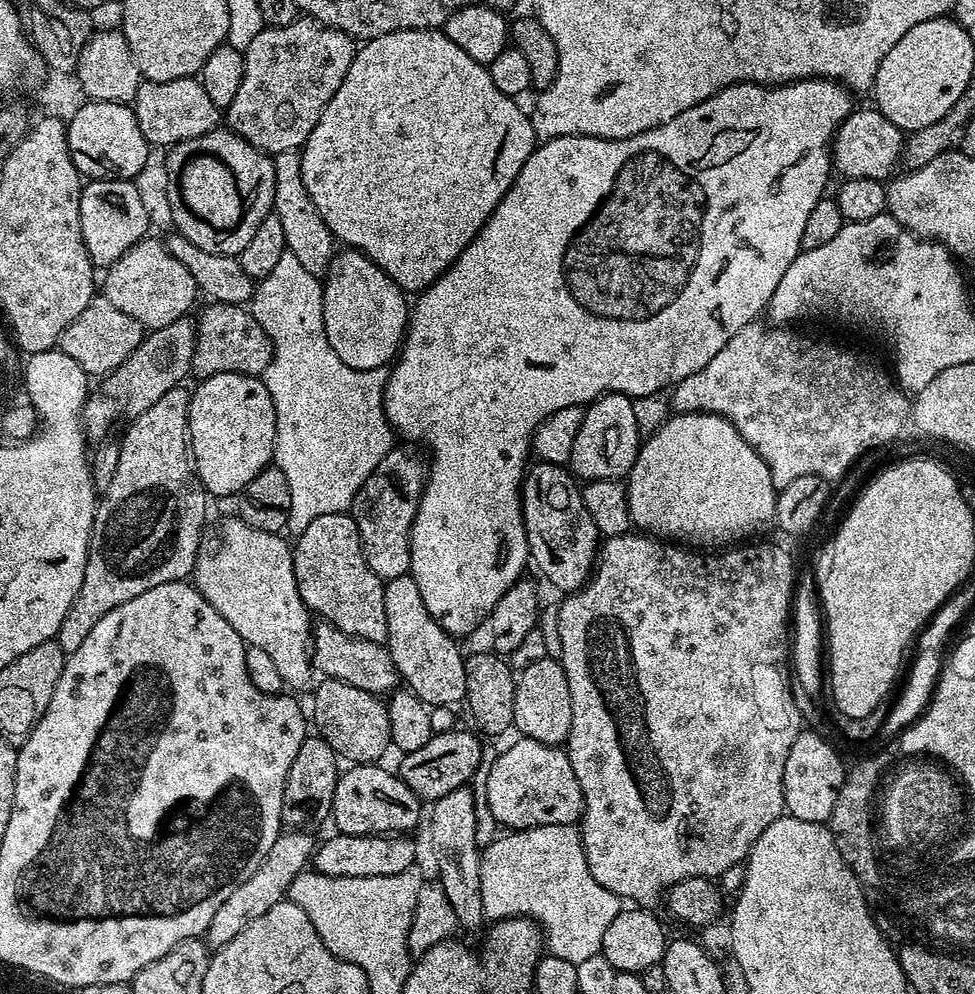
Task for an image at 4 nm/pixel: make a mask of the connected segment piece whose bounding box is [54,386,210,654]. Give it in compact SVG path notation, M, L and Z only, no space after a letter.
M177 386L166 390L166 394L162 394L162 398L158 398L158 402L154 402L154 406L150 406L150 410L138 414L135 420L127 425L128 429L124 432L124 440L122 439L120 453L118 454L118 471L115 472L114 478L110 478L110 486L102 489L102 495L99 497L98 507L94 514L92 537L88 543L86 574L82 574L82 586L78 590L66 618L62 618L62 626L57 630L54 637L56 644L65 654L78 650L78 646L82 646L82 641L86 639L86 634L90 634L90 630L94 630L94 625L105 614L110 614L110 610L114 610L114 606L122 606L122 602L130 602L130 598L138 598L138 594L146 594L146 590L150 590L154 586L162 586L171 580L187 581L193 575L196 557L199 556L202 547L200 535L204 532L204 519L208 516L210 497L201 486L200 479L196 476L196 469L190 459L190 445L188 442L189 399L190 392L187 387Z

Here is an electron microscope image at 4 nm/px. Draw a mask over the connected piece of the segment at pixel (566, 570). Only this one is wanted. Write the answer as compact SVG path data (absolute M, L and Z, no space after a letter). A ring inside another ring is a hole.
M536 462L527 469L522 485L520 505L524 511L524 529L528 539L528 554L531 563L560 591L571 594L584 587L598 563L598 545L602 537L594 526L594 518L586 510L580 493L581 485L567 467L558 464Z

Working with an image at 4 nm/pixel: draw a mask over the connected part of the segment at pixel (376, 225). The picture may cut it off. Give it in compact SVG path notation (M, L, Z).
M398 30L394 34L382 34L373 40L365 40L357 47L356 57L350 62L350 70L346 70L346 78L342 78L342 86L338 86L334 98L330 98L322 118L318 118L318 126L314 126L310 138L299 153L302 181L310 202L314 202L322 222L341 245L371 258L382 271L390 274L392 281L403 288L405 293L419 294L459 258L466 246L470 246L498 202L502 202L506 190L510 190L510 186L518 178L532 149L537 147L536 132L532 129L529 113L525 109L523 112L516 104L519 103L513 97L502 94L502 90L494 86L487 67L474 62L474 58L470 58L470 54L462 50L462 46L450 42L443 30Z

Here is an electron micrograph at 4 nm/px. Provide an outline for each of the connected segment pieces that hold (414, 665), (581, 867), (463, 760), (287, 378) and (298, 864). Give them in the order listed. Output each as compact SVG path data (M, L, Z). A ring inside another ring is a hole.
M409 574L387 581L386 598L387 650L396 667L396 675L410 691L429 706L461 703L466 694L465 653L460 653L457 637L442 630L440 623L426 610L418 582Z
M573 824L509 831L480 853L482 906L489 921L527 916L540 926L547 951L576 965L600 954L602 938L622 907L619 896L601 886L586 866L580 830Z
M453 730L433 734L426 746L413 752L405 752L399 757L397 775L424 802L433 802L454 790L471 785L472 775L479 770L480 759L484 756L480 749L481 737L475 731L472 732Z
M284 251L282 258L278 258L274 270L270 270L270 274L266 274L263 280L255 285L250 301L250 311L252 317L258 322L258 326L262 326L262 330L266 330L272 343L272 361L266 366L262 379L274 402L274 414L276 415L274 464L275 467L282 470L282 474L286 474L286 482L290 486L290 518L287 531L298 534L302 530L306 530L306 526L310 526L310 522L314 522L314 518L322 518L322 514L348 512L358 490L362 490L362 482L366 482L366 478L370 478L370 474L374 474L378 462L382 462L382 458L386 458L386 454L390 454L390 450L394 446L394 440L392 440L394 429L384 413L384 387L388 381L389 369L387 367L354 368L352 365L342 362L342 358L338 358L338 354L334 354L334 346L330 346L324 333L324 286L321 277L307 271L298 262L297 255L292 252Z
M308 830L281 831L274 846L270 846L268 857L264 859L262 866L258 866L258 870L254 870L254 874L250 874L250 878L246 878L246 882L242 882L242 886L235 888L226 897L226 902L218 906L206 933L209 949L215 950L226 946L226 942L230 942L230 938L236 937L241 930L246 930L246 926L250 926L254 918L262 918L262 914L266 914L270 906L278 906L281 900L287 897L290 882L294 882L294 878L298 878L298 874L309 867L318 847L317 841L312 841L312 834Z

